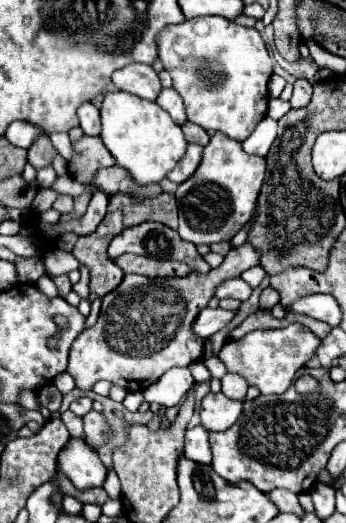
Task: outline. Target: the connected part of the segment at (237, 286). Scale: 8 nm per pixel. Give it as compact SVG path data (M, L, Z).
M236 276L236 278L224 280L222 284L218 284L214 296L220 298L220 300L222 300L222 298L236 298L236 300L244 302L244 300L248 300L250 292L252 292L252 288L250 288L240 276Z

